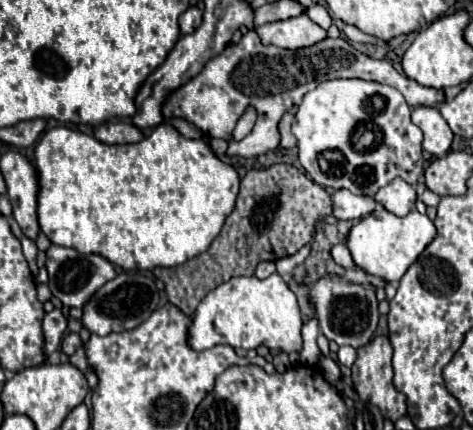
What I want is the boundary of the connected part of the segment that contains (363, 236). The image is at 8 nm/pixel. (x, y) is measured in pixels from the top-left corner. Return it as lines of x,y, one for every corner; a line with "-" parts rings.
379,207
349,229
345,245
351,251
351,257
359,269
369,275
383,277
389,283
397,283
405,275
405,271
415,263
415,259
423,253
423,249
433,241
435,233
437,231
433,221
427,215
421,215
419,211
411,211
405,217
397,217

